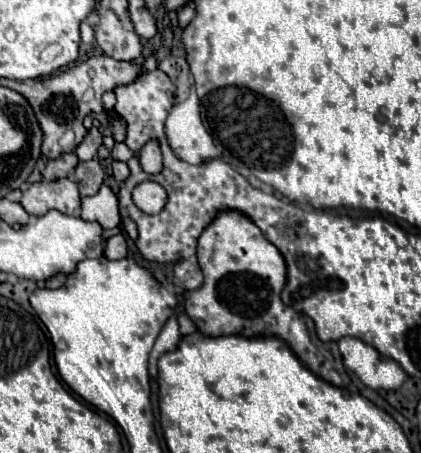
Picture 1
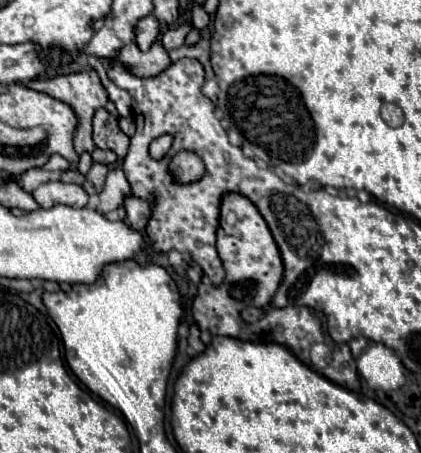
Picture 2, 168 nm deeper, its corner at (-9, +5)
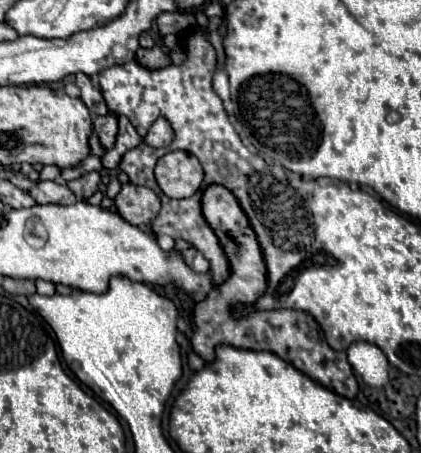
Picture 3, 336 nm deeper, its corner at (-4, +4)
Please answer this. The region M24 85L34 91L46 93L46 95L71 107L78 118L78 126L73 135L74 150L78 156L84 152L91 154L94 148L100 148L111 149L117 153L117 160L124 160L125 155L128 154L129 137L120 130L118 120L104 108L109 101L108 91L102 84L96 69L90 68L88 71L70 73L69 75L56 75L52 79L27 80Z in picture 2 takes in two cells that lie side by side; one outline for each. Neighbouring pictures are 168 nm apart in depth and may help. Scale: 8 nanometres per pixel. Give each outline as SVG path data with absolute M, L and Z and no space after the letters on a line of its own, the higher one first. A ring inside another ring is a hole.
M90 68L88 71L80 71L80 73L56 75L52 79L37 78L27 80L24 85L28 86L29 89L34 89L34 91L46 93L46 95L50 95L50 97L58 99L58 101L62 101L62 103L66 103L71 107L76 118L78 118L78 126L73 135L74 150L78 156L84 152L91 154L91 151L96 148L96 145L93 144L93 115L96 110L104 108L109 101L108 91L102 84L98 71Z
M106 108L96 110L93 115L93 144L96 148L111 149L117 153L117 160L123 161L128 154L129 137L118 125L118 120Z

